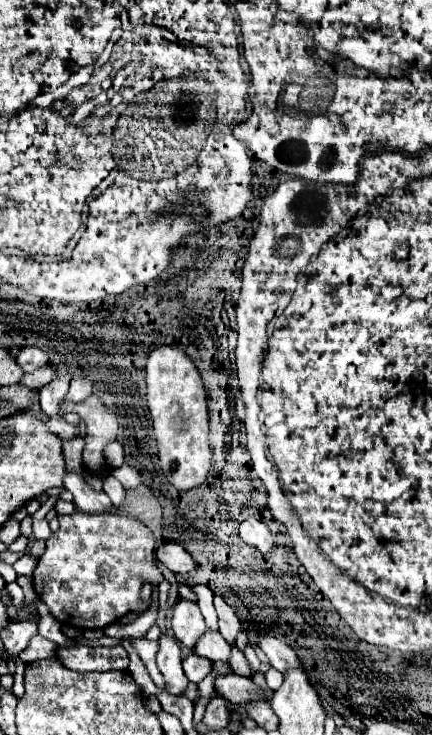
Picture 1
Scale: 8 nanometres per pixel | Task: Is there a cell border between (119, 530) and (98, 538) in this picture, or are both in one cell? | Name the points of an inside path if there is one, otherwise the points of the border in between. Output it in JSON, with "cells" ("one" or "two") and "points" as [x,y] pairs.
{"cells":"one","points":[[110,539]]}

